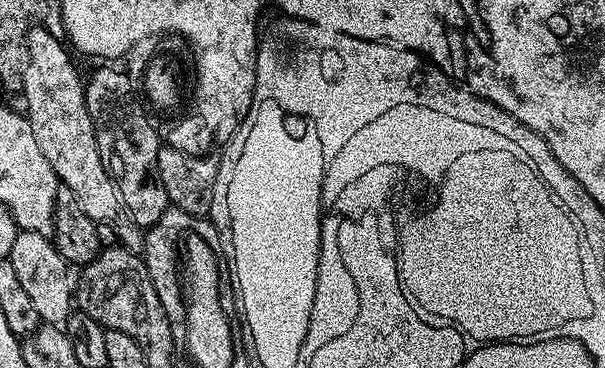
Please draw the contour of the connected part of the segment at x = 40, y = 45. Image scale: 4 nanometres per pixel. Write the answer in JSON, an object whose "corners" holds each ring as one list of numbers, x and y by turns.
{"corners":[[32,25,26,36,22,96,28,106,26,118,38,141,38,149,42,149,46,161,50,161,57,180,66,189,70,189,74,197,78,197,82,209,86,209,86,217,97,224,113,224,119,246,128,251,143,252,144,231,125,214,116,182,108,174,108,167,100,156,94,125,84,100,85,80,82,75,80,79,79,69,72,64,68,56,69,48,63,42,60,44,52,35,55,34,45,26]]}

